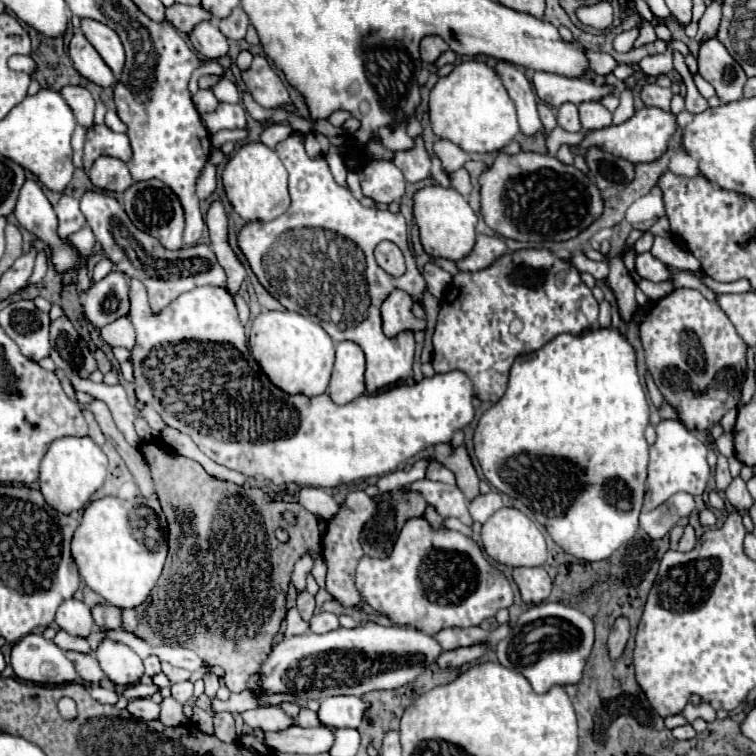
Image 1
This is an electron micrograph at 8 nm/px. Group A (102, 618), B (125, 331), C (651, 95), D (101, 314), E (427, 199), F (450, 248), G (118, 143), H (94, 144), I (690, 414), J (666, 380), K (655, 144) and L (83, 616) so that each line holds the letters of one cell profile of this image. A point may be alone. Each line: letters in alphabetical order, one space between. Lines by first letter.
A
B
C
D
E F
G H
I J
K
L

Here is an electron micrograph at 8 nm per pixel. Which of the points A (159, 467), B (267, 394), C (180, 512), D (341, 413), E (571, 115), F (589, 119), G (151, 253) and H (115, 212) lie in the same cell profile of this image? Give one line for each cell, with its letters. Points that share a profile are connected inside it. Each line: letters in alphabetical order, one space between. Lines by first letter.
A C
B D
E
F
G H

